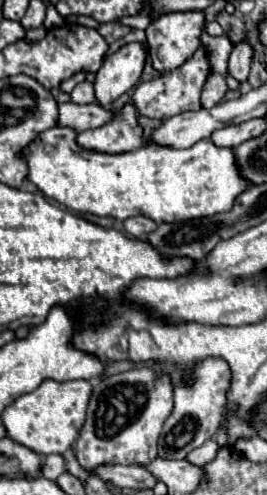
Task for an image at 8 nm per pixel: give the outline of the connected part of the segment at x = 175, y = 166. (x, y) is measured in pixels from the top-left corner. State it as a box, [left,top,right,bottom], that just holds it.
[21,127,249,223]

